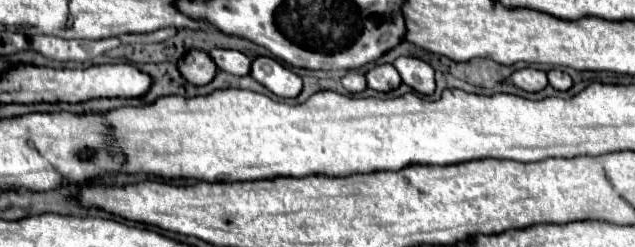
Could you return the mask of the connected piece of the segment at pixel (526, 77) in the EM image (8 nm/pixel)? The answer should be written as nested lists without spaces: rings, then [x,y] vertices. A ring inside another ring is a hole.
[[[523,68],[511,74],[511,80],[517,88],[525,90],[525,92],[539,92],[543,90],[549,82],[547,82],[547,74],[535,68]]]

